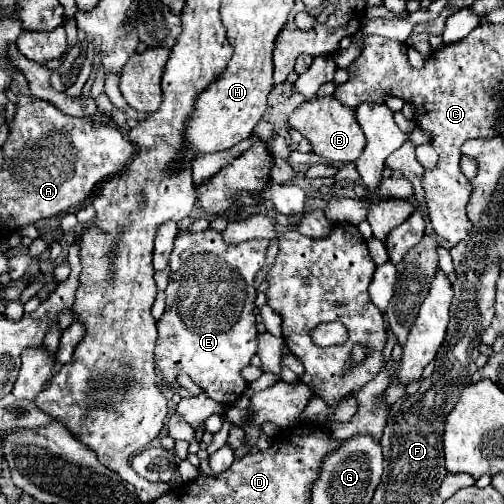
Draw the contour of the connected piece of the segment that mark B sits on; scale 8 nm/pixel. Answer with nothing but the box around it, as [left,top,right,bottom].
[288,97,364,163]

